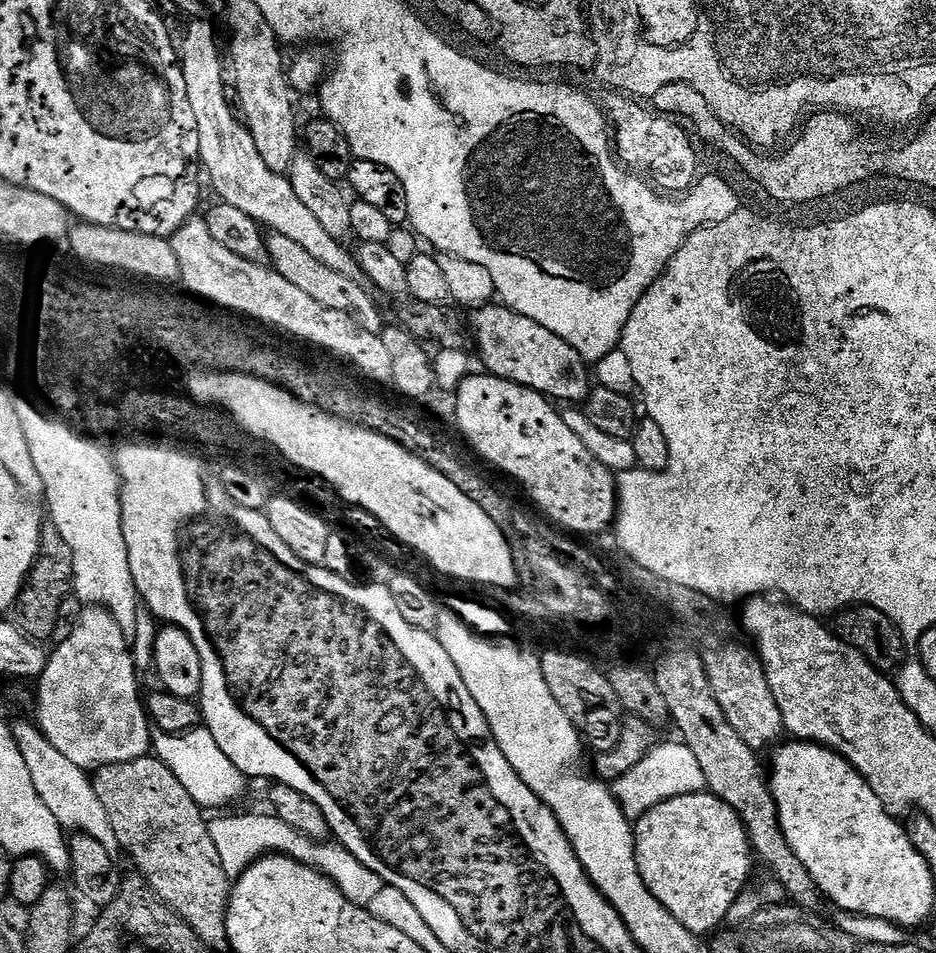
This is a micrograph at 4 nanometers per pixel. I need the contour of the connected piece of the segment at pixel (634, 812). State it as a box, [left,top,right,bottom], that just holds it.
[614,742,707,822]

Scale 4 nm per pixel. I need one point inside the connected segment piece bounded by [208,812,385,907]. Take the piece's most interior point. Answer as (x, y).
(240, 840)

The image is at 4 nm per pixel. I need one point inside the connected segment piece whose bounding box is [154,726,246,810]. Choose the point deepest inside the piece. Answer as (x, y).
(194, 758)

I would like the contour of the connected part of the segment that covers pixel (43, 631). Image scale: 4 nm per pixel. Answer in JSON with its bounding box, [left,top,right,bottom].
[14,527,74,642]

